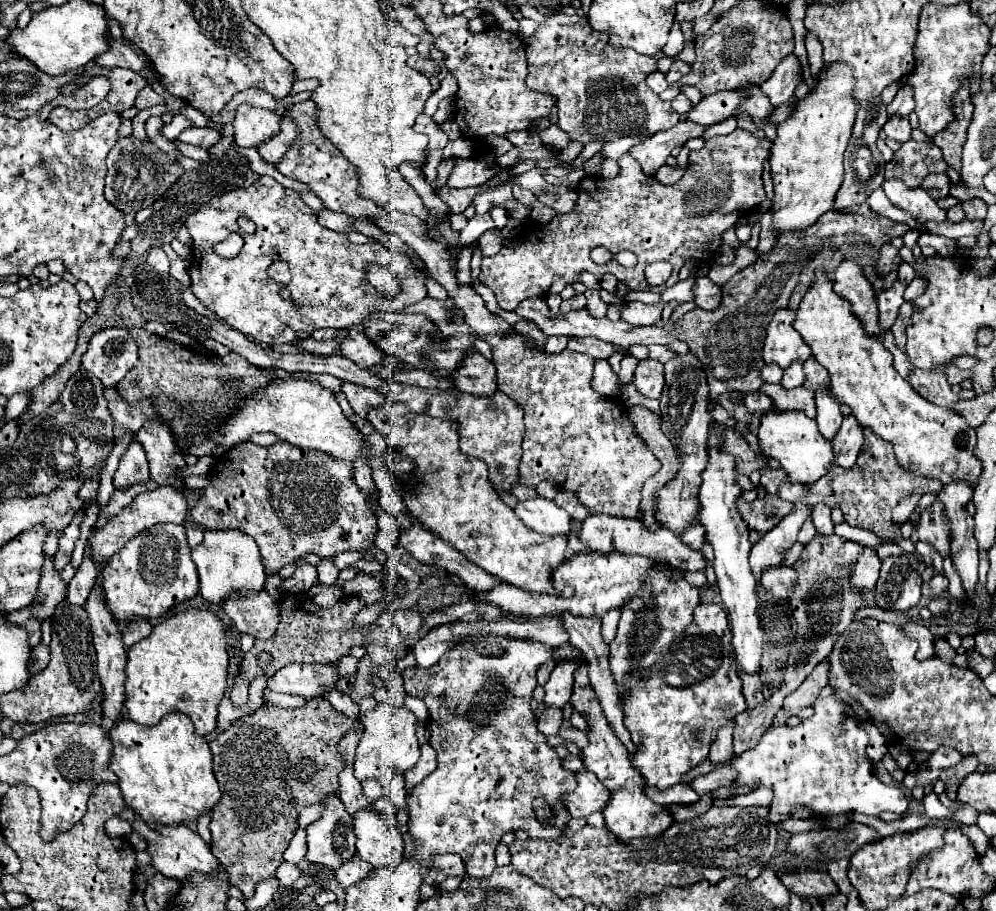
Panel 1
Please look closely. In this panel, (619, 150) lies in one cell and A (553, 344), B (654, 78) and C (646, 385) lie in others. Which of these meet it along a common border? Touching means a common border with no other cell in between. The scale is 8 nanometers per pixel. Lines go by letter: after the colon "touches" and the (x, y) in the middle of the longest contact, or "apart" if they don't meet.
A: apart
B: apart
C: apart

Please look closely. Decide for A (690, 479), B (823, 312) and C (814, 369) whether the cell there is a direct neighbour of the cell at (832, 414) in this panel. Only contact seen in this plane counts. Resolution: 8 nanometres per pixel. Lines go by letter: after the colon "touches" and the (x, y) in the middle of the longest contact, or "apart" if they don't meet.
A: apart
B: touches (834, 394)
C: touches (822, 386)

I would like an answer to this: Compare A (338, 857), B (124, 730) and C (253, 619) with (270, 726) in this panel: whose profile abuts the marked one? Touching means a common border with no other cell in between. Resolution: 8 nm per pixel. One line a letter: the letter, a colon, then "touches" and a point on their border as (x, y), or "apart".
A: touches (325, 795)
B: touches (214, 774)
C: apart

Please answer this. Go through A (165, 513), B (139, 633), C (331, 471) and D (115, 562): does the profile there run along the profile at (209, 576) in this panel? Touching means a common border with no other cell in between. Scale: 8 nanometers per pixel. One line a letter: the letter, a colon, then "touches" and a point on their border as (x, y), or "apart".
A: apart
B: apart
C: touches (249, 536)
D: touches (196, 570)

